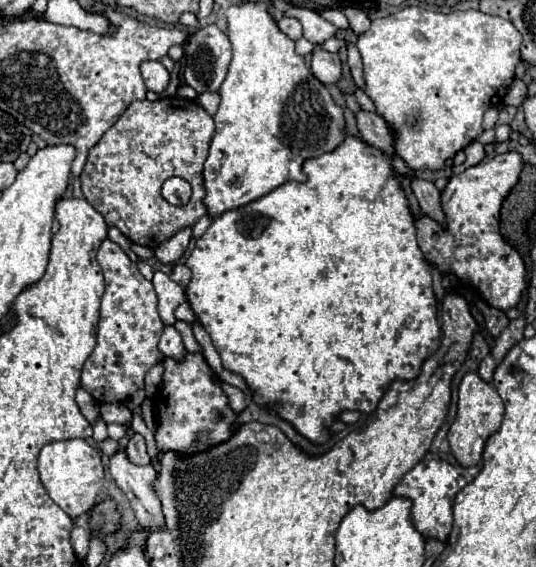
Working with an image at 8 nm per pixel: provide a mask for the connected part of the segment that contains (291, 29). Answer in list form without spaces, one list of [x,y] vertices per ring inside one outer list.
[[[281,18],[281,20],[277,22],[277,28],[279,28],[283,34],[287,34],[291,40],[299,40],[299,38],[303,36],[303,28],[301,28],[299,20],[293,20],[293,18]]]

